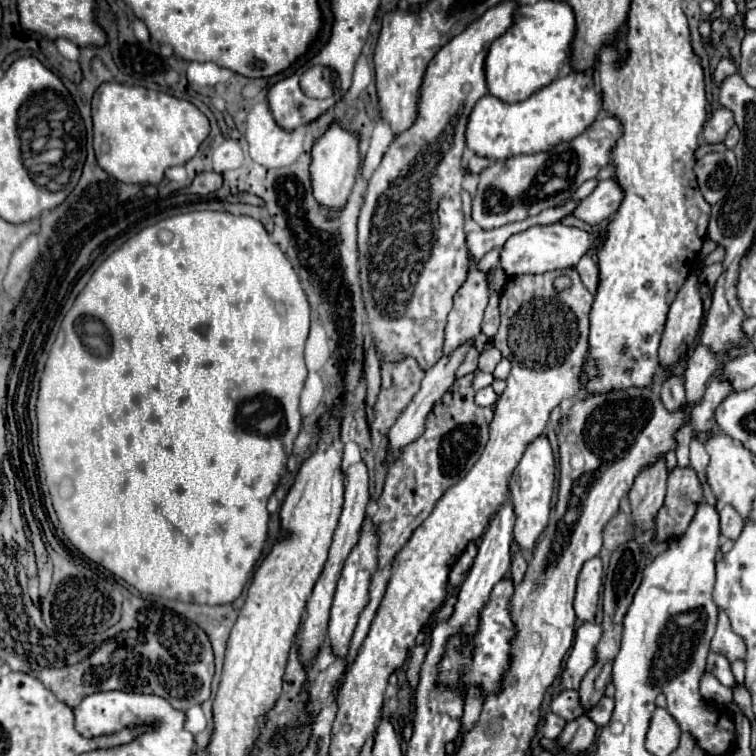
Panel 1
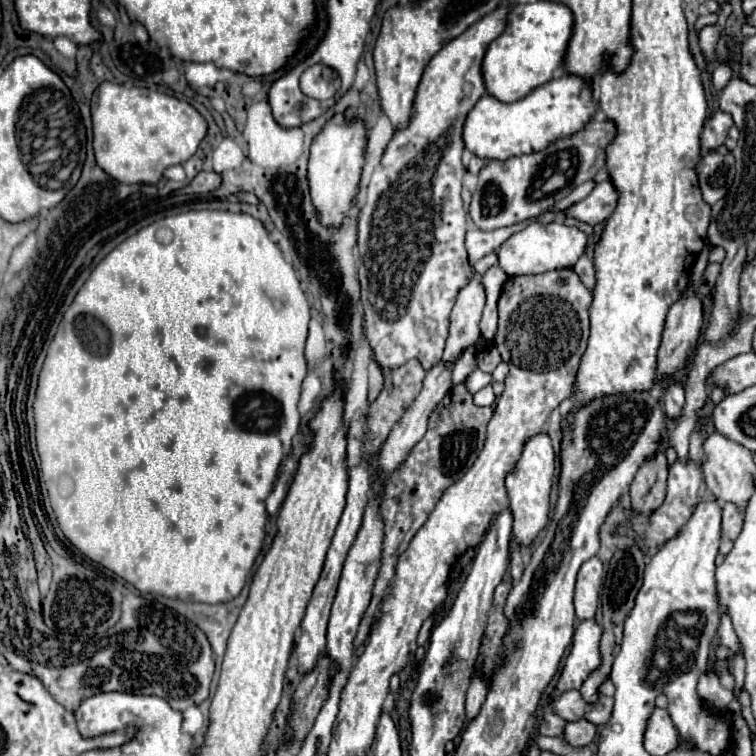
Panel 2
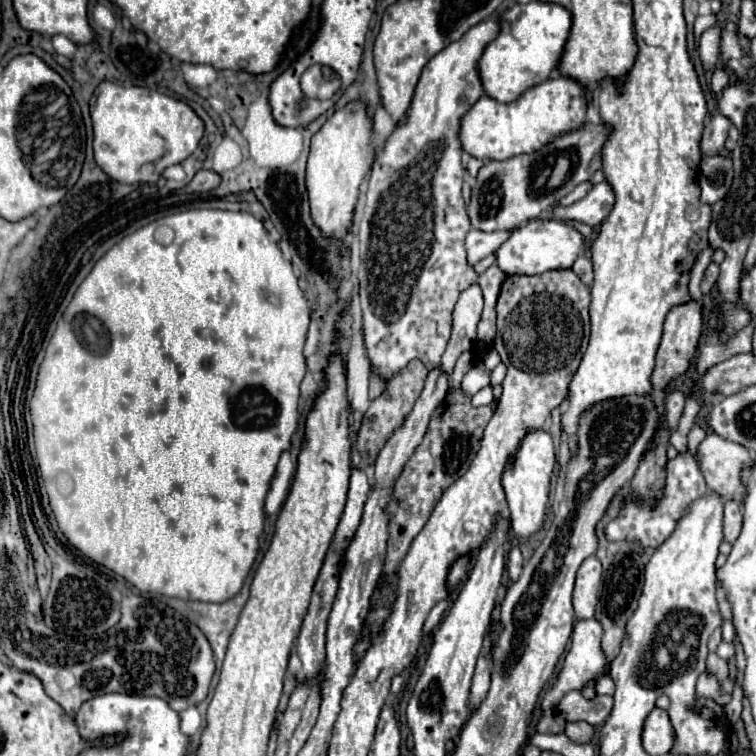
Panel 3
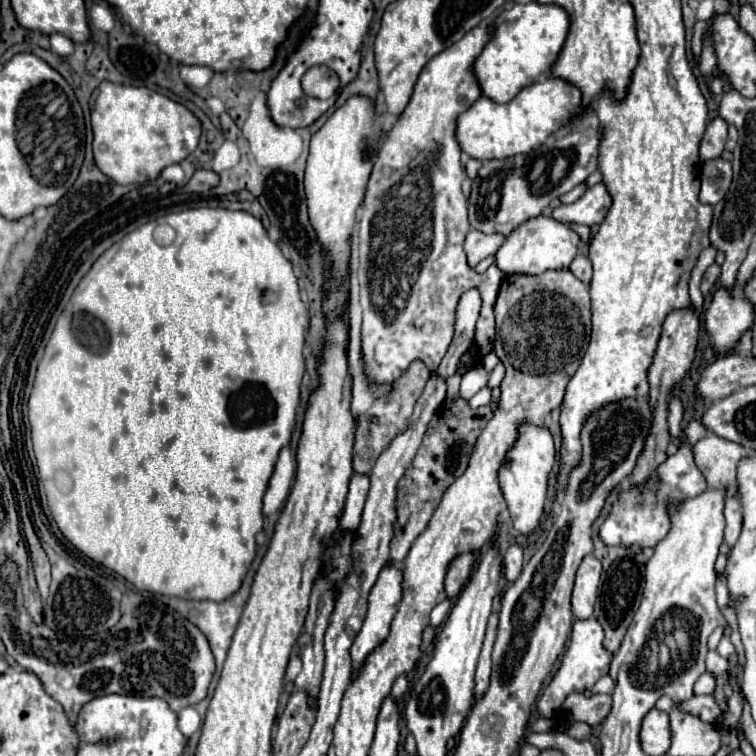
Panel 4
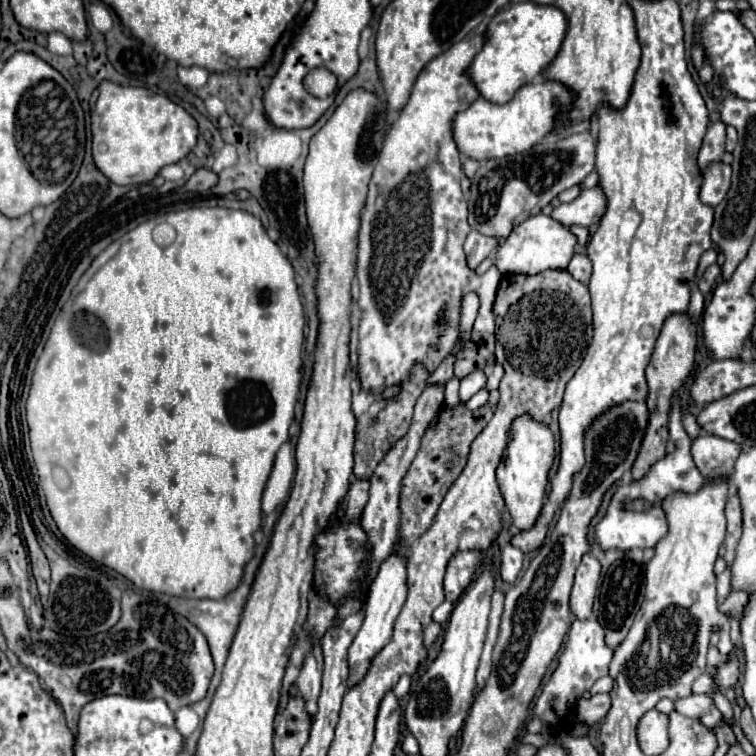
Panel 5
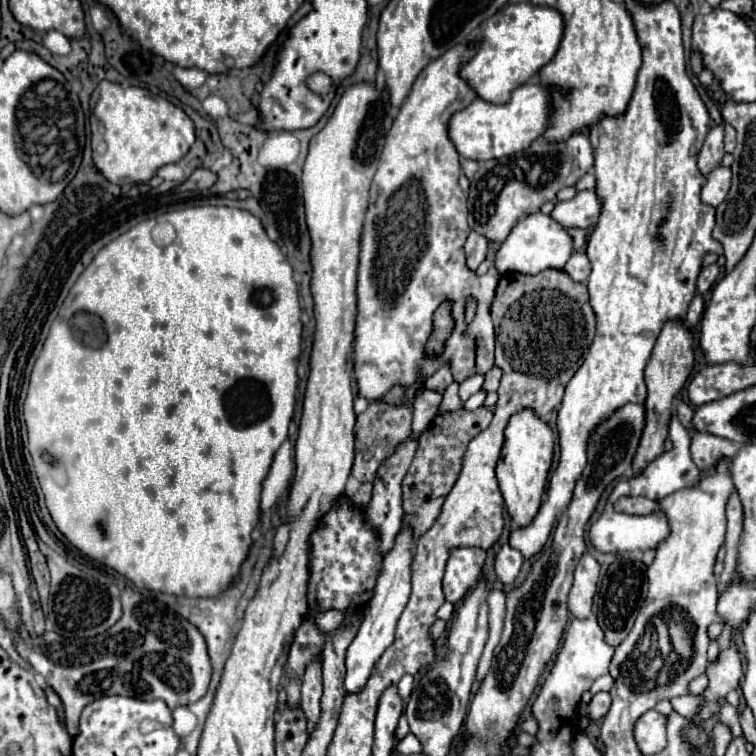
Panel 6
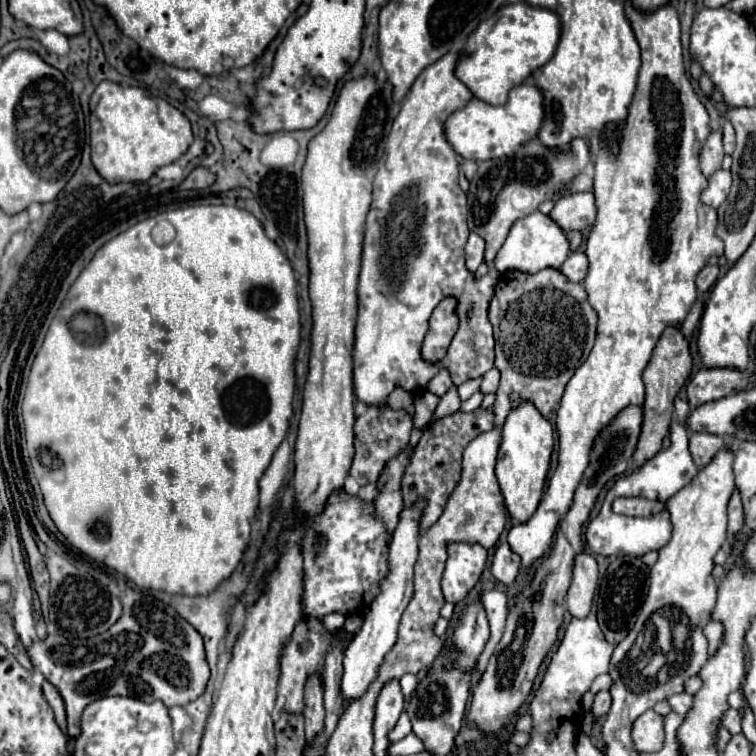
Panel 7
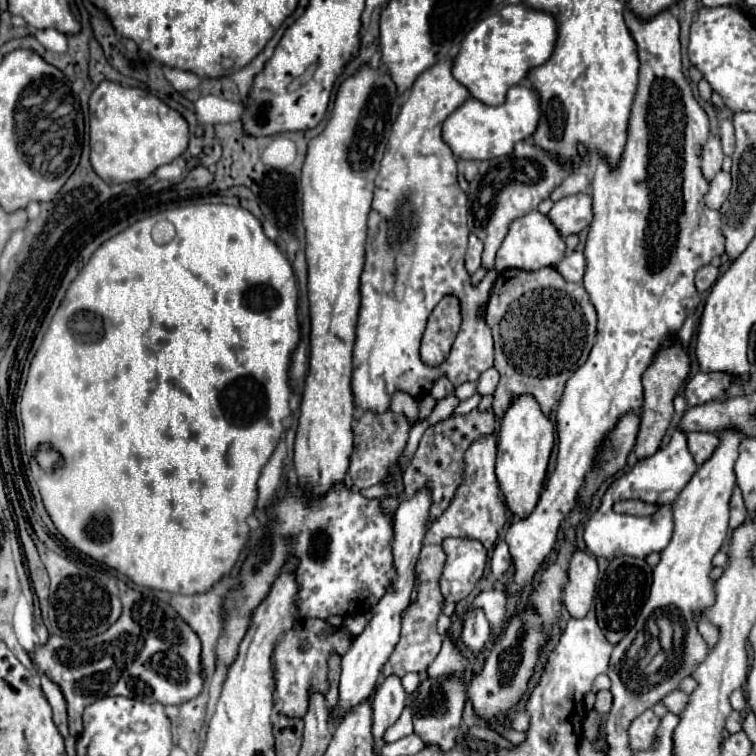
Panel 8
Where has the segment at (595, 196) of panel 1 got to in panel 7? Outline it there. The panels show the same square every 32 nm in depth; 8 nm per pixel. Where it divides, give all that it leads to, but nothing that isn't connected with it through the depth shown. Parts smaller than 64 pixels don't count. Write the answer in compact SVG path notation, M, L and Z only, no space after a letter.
M578 192L560 198L552 212L550 218L562 228L564 234L570 230L584 230L590 228L596 220L596 204L594 204L594 194L592 192Z

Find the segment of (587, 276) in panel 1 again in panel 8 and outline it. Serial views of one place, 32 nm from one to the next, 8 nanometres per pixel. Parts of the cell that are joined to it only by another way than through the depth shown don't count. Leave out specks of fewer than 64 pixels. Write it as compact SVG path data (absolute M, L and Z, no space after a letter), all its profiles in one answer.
M574 250L556 264L556 270L570 282L582 282L582 276L586 270L586 258L582 252Z

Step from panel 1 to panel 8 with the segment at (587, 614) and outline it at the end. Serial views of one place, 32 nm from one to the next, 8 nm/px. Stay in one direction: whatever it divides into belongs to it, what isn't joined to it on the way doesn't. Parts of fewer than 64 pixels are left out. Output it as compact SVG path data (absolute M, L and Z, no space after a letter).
M576 550L568 564L568 582L564 586L564 606L572 618L584 618L592 606L596 592L598 564L596 558Z

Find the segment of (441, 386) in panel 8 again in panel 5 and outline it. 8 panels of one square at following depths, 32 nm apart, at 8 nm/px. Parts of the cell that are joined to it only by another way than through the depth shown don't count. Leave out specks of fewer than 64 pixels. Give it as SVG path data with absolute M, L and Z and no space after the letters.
M454 354L452 356L448 356L436 370L434 370L434 374L430 374L428 376L428 384L442 384L442 386L446 386L446 382L452 378L452 368L454 368Z

